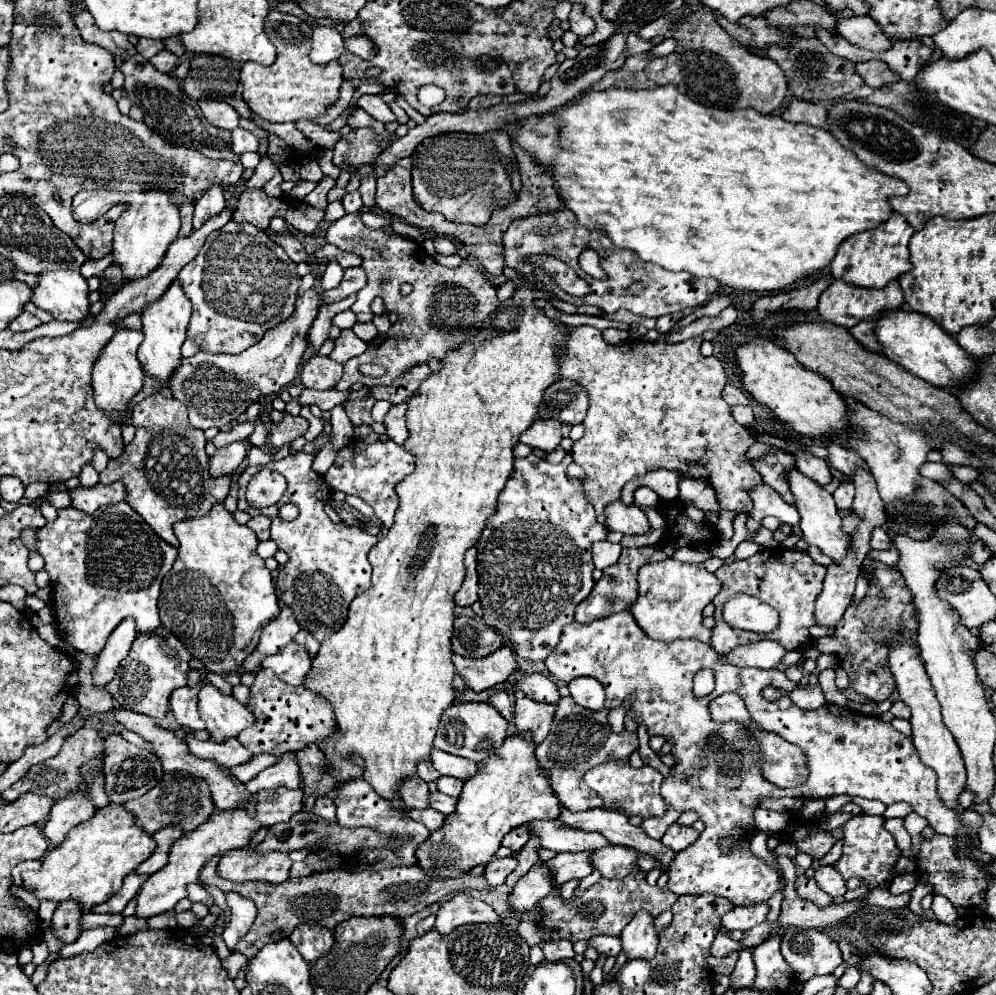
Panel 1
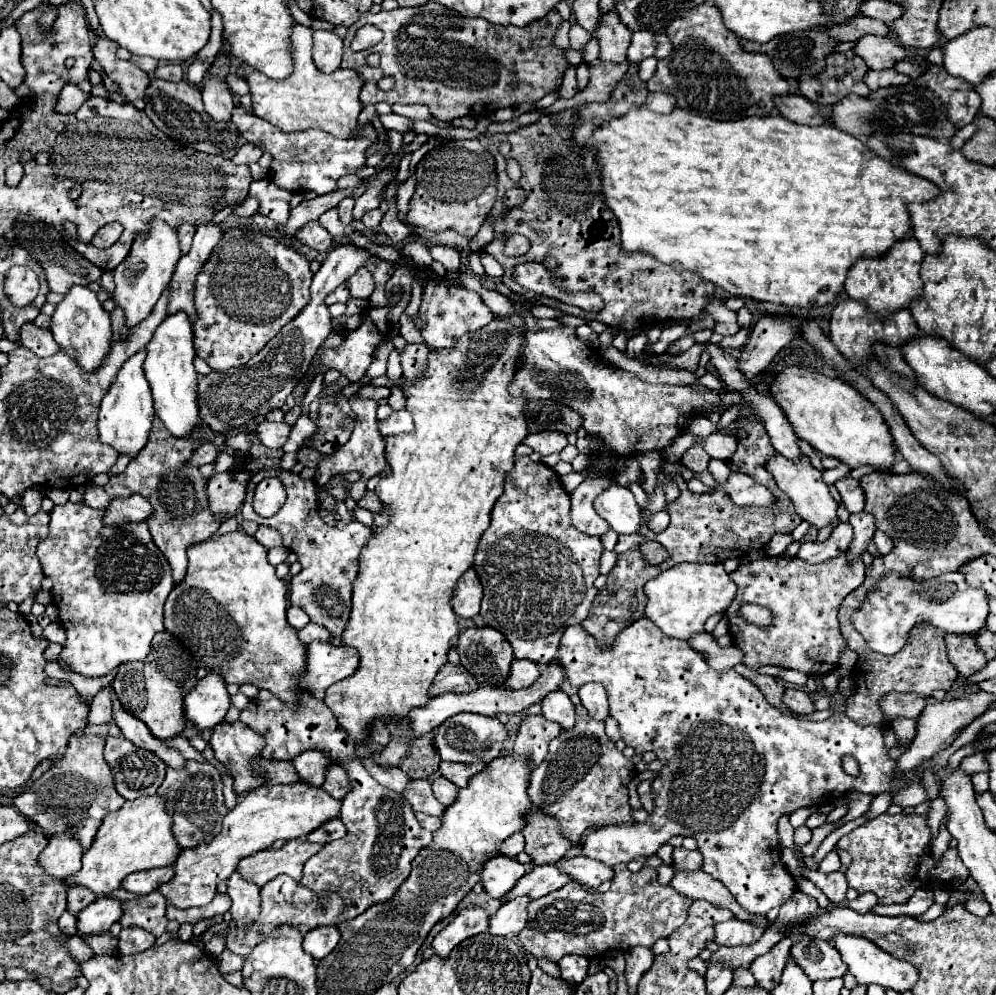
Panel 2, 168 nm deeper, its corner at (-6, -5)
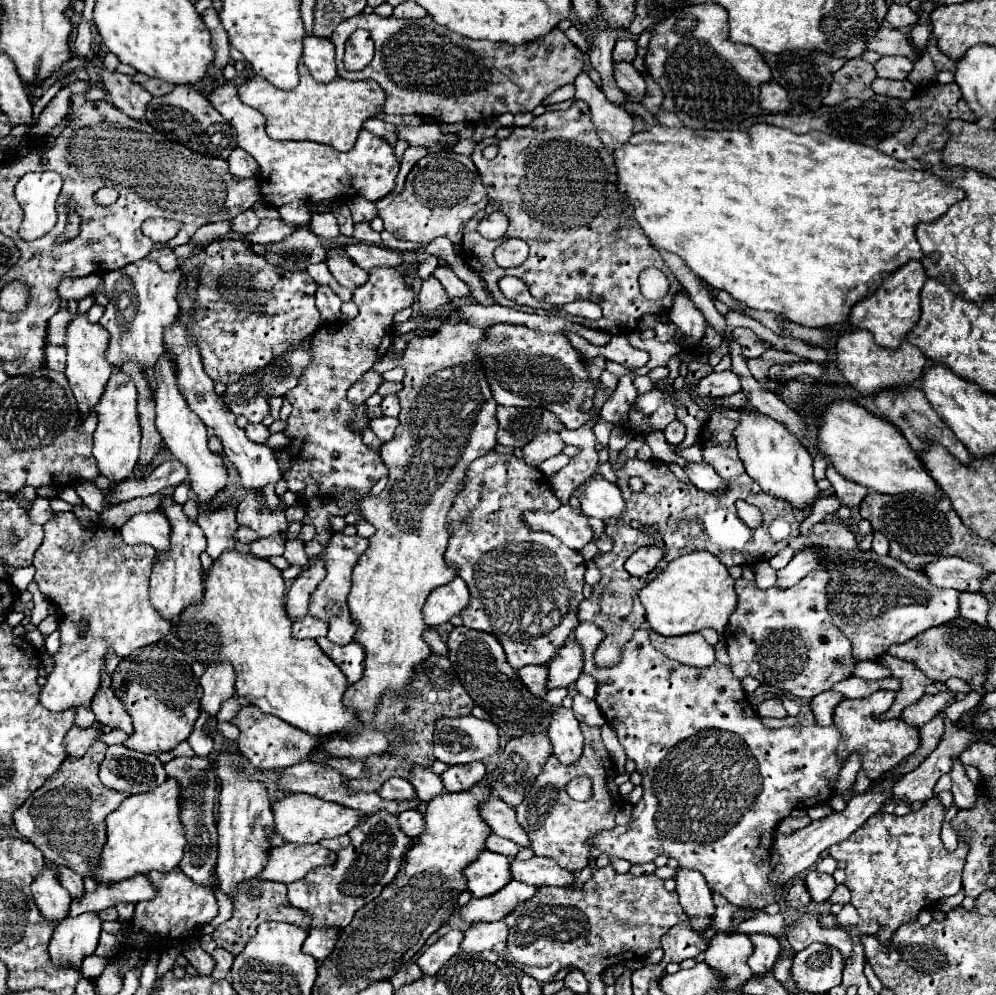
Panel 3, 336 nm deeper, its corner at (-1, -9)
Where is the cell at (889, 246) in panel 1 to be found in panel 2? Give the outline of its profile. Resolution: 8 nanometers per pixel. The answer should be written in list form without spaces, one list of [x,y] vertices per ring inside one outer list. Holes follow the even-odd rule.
[[[915,237],[897,241],[887,255],[879,259],[857,261],[847,275],[845,293],[855,301],[863,301],[877,315],[885,317],[893,315],[901,309],[907,309],[913,299],[919,299],[923,295],[923,283],[919,277],[921,261],[923,261],[923,251]]]

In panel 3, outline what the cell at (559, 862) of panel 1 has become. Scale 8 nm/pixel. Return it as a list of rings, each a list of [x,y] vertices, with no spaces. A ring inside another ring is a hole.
[[[514,879],[490,897],[472,899],[468,905],[460,907],[460,915],[462,915],[462,919],[466,919],[470,923],[498,921],[498,919],[504,919],[510,911],[514,911],[514,907],[518,907],[518,903],[526,903],[526,899],[532,899],[536,895],[536,891],[538,891],[538,887],[528,885],[528,883],[518,883]]]

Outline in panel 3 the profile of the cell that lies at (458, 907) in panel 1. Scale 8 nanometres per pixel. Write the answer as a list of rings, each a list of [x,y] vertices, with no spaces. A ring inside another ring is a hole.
[[[452,929],[448,931],[444,937],[440,937],[434,945],[430,945],[422,957],[416,961],[422,967],[422,973],[426,975],[436,975],[438,969],[452,957],[458,953],[460,943],[464,939],[464,933],[460,929]]]

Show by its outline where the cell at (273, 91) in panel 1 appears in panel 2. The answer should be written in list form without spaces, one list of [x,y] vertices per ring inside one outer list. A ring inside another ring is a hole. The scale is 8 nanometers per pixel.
[[[293,27],[293,61],[295,71],[283,79],[273,81],[259,71],[247,75],[247,83],[253,97],[253,113],[271,125],[279,127],[283,133],[295,133],[305,129],[321,129],[339,139],[351,139],[357,127],[357,117],[363,109],[359,93],[365,85],[363,77],[355,75],[353,69],[337,69],[333,73],[321,73],[311,59],[311,27]]]

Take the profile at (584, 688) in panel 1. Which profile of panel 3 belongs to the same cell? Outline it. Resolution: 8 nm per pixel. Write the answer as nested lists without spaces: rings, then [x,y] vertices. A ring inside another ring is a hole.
[[[580,693],[574,695],[572,711],[574,711],[576,719],[582,721],[582,723],[586,723],[586,725],[604,725],[606,723],[606,719],[604,719],[600,707],[596,705],[596,701],[588,699],[588,697],[580,695]]]

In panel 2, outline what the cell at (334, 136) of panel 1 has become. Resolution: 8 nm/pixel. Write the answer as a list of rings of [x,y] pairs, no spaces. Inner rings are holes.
[[[237,105],[231,113],[231,121],[237,125],[241,135],[249,143],[259,143],[271,157],[271,181],[285,191],[291,193],[303,193],[303,191],[313,191],[317,195],[333,193],[337,191],[337,179],[349,173],[355,173],[357,169],[365,167],[367,159],[367,149],[377,143],[377,131],[373,125],[365,125],[359,137],[353,139],[337,139],[329,133],[317,131],[317,129],[307,129],[301,133],[283,133],[265,119],[255,117],[253,113],[247,113],[243,105]]]

